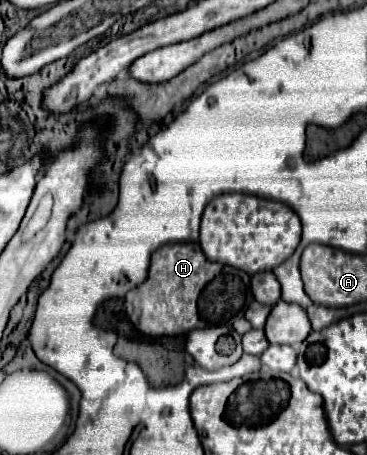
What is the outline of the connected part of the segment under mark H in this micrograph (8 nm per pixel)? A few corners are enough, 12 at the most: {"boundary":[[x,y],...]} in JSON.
{"boundary":[[197,242],[161,246],[125,312],[151,336],[199,328],[221,264]]}

